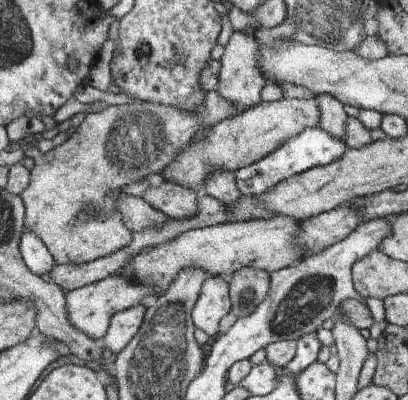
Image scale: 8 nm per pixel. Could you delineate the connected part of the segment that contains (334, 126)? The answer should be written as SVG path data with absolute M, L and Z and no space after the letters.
M329 94L317 95L316 102L319 103L320 108L319 126L321 129L328 131L328 134L335 136L338 140L344 140L346 123L349 119L344 111L344 105Z

